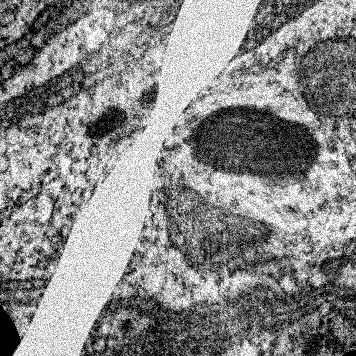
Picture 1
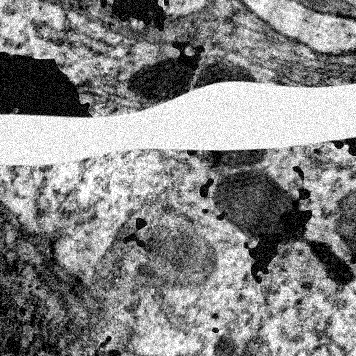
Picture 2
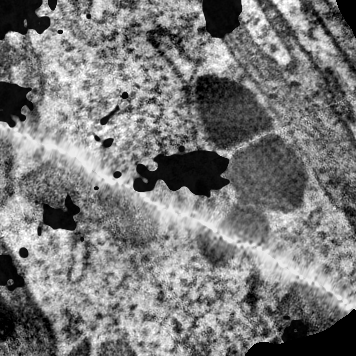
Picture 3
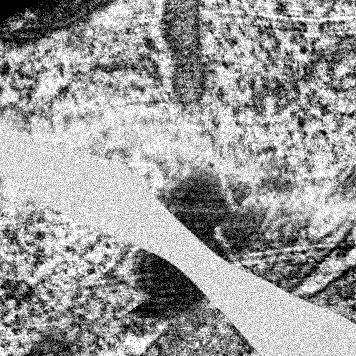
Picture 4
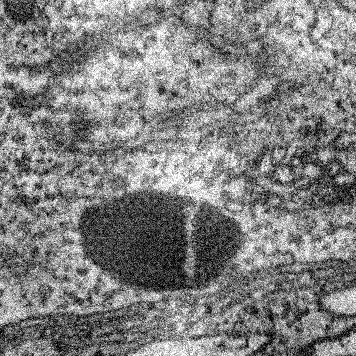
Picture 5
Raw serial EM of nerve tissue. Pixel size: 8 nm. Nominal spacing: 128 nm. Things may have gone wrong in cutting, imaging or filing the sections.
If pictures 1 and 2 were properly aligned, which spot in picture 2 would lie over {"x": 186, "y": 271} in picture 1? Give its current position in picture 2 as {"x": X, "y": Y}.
{"x": 117, "y": 251}

